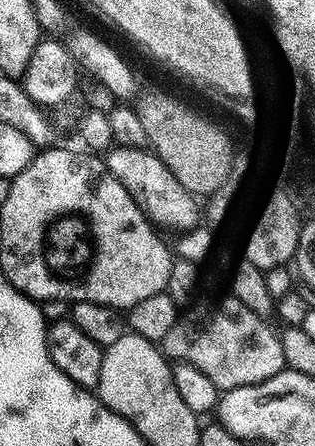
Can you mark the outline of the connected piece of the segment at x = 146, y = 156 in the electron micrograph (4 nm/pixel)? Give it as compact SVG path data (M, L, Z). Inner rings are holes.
M115 145L106 152L105 162L107 171L125 185L128 194L133 197L135 204L143 208L144 215L152 224L161 223L165 227L176 227L176 232L182 233L200 226L199 207L196 196L181 185L169 169L155 156L154 151L146 146L120 146Z

